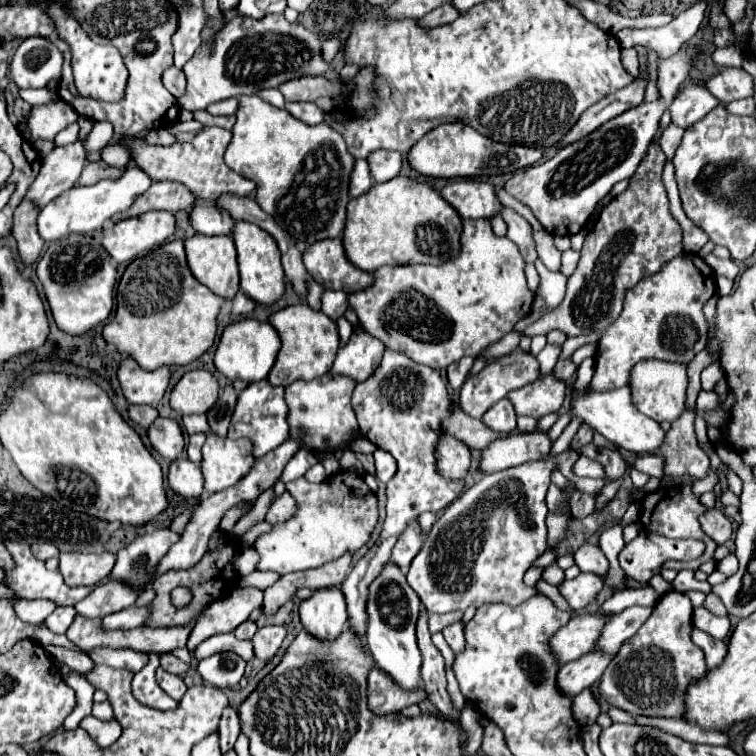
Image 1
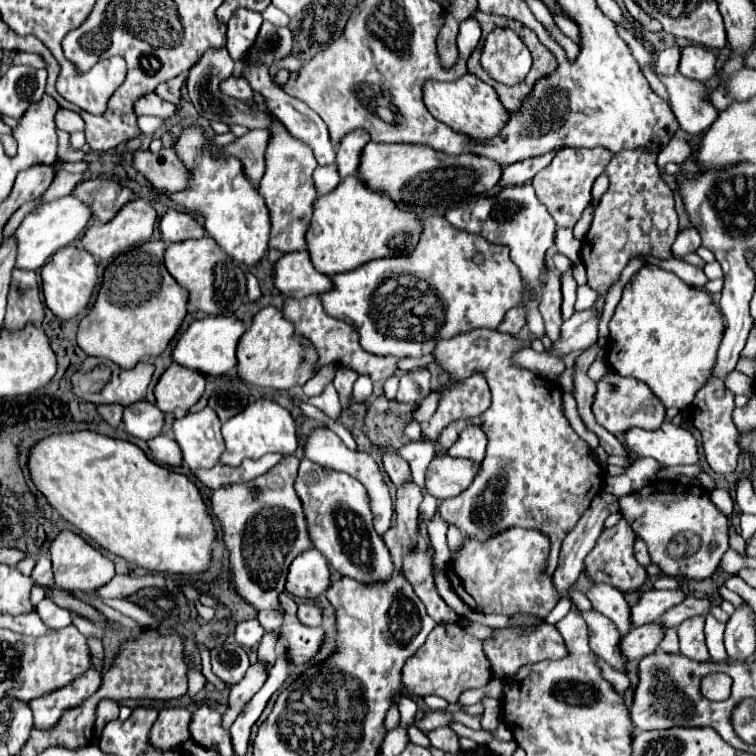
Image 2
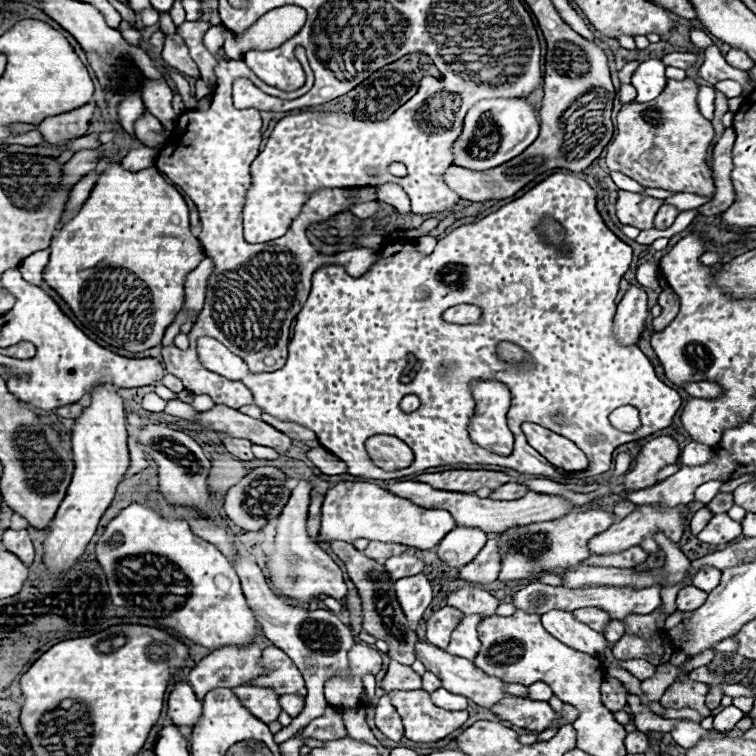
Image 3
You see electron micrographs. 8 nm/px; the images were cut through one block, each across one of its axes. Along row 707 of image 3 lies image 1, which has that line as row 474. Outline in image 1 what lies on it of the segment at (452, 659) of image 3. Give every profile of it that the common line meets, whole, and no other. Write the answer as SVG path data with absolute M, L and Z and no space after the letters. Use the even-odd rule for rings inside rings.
M510 434L508 438L498 438L494 442L490 442L482 454L480 454L480 464L478 464L478 470L488 476L488 474L494 474L494 472L500 472L500 470L506 470L506 468L512 468L512 466L520 466L520 464L526 464L526 462L532 462L532 460L544 460L550 452L550 440L546 434Z

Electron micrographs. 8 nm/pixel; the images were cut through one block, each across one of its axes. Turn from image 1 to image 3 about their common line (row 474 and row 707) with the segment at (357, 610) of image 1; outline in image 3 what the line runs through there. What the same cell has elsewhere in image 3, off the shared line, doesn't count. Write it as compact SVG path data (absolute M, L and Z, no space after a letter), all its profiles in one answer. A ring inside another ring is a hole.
M394 690L390 698L402 718L404 736L414 742L442 740L468 718L466 710L444 710L436 706L430 694L422 690Z

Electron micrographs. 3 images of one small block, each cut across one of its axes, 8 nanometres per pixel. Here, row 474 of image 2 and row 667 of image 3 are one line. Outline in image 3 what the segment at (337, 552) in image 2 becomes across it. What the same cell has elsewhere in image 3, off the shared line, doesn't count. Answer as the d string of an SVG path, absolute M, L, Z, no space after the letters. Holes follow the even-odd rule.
M240 550L238 558L234 560L234 568L240 576L242 590L244 590L244 596L248 600L248 606L254 610L254 618L256 618L258 626L262 628L264 636L270 642L274 642L274 646L282 648L292 658L292 662L296 664L296 668L304 676L304 682L306 682L306 688L308 688L306 706L300 712L300 716L296 716L290 726L286 726L278 734L274 734L274 740L278 744L282 744L288 738L292 738L296 732L306 728L306 724L310 724L310 720L324 714L324 694L322 692L324 692L326 680L330 680L334 676L350 676L348 652L356 644L354 634L352 634L350 626L342 624L330 610L320 610L320 608L306 610L306 608L288 604L284 596L276 594L270 588L262 570L256 566L254 558L246 550Z

